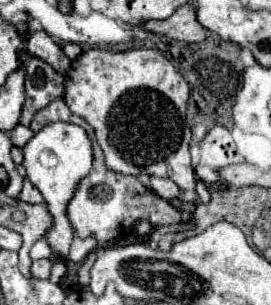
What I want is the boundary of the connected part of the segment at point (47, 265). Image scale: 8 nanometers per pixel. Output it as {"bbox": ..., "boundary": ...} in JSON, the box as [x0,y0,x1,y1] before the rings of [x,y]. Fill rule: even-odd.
{"bbox":[31,260,51,280],"boundary":[[[35,260],[33,266],[31,266],[31,272],[35,278],[43,280],[43,278],[49,278],[51,274],[51,262],[49,260]]]}

